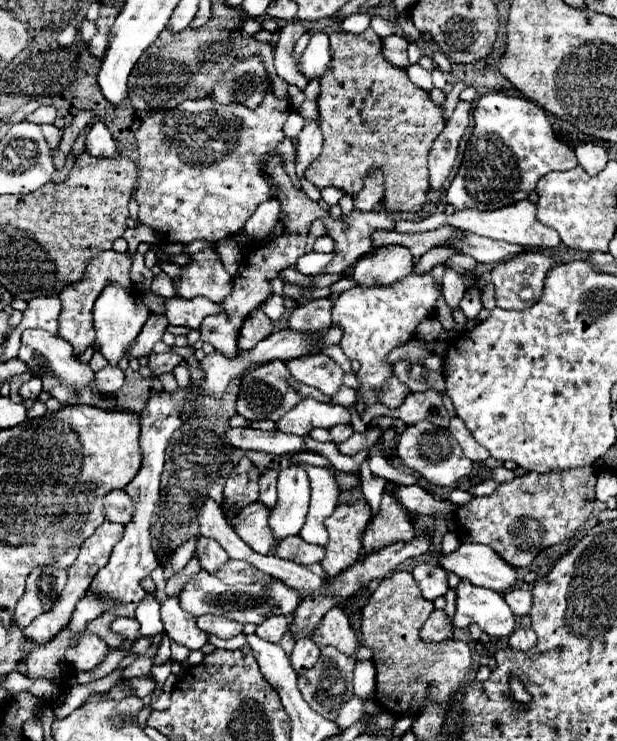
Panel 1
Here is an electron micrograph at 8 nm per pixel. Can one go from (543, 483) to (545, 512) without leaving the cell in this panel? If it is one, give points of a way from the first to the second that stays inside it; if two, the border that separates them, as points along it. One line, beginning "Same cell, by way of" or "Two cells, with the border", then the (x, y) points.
Same cell, by way of (542, 498)

